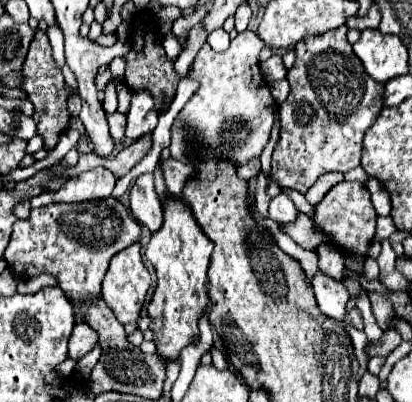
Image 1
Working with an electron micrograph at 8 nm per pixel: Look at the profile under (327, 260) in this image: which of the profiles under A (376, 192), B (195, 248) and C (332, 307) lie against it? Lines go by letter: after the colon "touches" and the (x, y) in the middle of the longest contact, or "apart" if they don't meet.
A: apart
B: apart
C: touches (329, 275)

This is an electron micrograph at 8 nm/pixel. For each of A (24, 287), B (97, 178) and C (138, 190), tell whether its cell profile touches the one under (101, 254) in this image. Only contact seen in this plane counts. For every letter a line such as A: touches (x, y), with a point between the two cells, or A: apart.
A: touches (42, 273)
B: touches (71, 203)
C: touches (135, 218)

